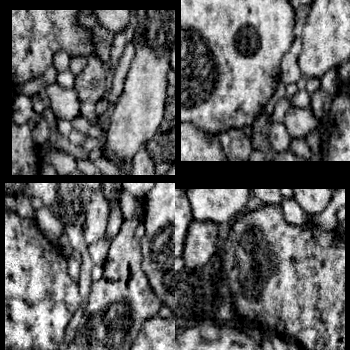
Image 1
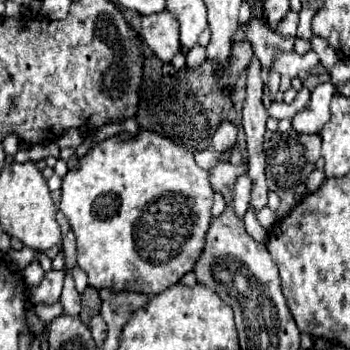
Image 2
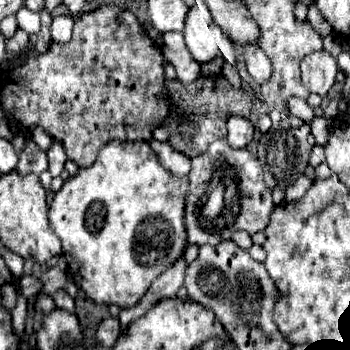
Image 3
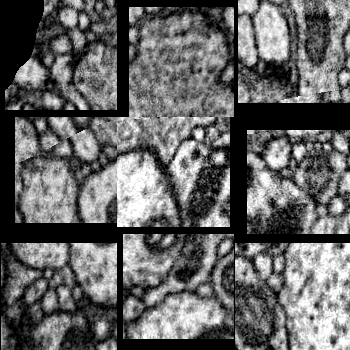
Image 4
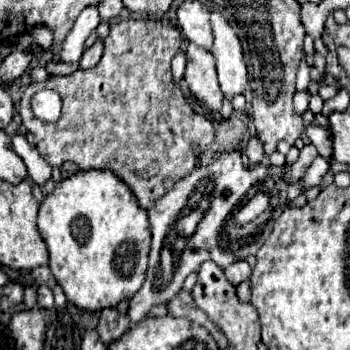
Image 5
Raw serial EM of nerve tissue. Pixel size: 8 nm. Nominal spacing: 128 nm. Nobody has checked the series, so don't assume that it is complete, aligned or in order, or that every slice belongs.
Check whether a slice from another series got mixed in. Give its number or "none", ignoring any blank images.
none

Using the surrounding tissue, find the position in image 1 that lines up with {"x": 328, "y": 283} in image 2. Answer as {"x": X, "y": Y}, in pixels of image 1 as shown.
{"x": 29, "y": 316}

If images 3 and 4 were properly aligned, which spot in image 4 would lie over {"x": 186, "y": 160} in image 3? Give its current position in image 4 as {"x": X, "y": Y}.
{"x": 197, "y": 155}

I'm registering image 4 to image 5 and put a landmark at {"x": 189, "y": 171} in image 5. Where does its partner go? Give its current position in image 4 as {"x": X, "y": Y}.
{"x": 198, "y": 151}

